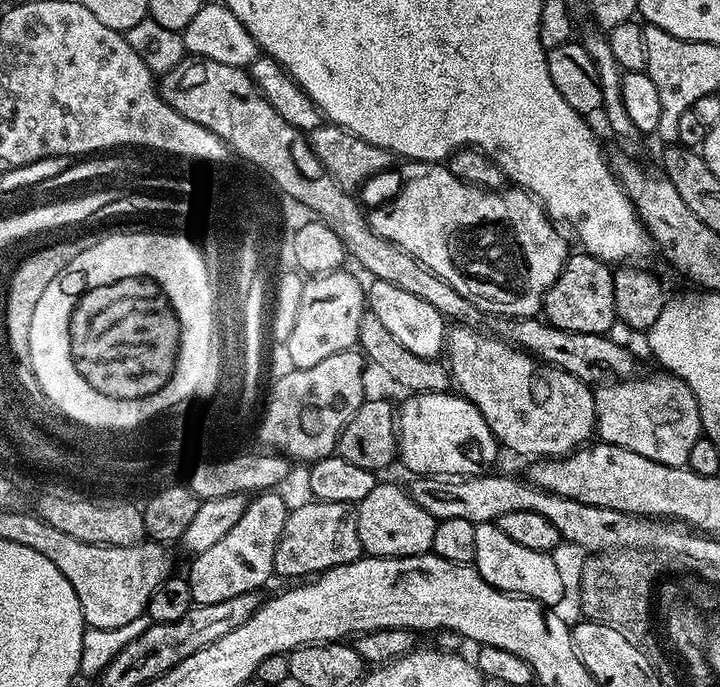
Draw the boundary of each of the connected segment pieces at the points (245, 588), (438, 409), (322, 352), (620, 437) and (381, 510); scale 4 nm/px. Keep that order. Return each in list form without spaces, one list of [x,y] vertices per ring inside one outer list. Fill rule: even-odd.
[[[269,490],[253,495],[246,512],[234,527],[216,545],[210,546],[210,550],[202,550],[202,554],[191,561],[186,579],[193,605],[226,602],[226,598],[238,598],[238,594],[260,592],[263,584],[273,579],[274,550],[278,546],[278,538],[282,538],[282,526],[286,526],[290,511],[290,504],[280,494]]]
[[[455,391],[418,392],[398,408],[398,460],[416,476],[483,476],[496,464],[498,441],[486,418]]]
[[[345,270],[305,279],[294,330],[286,343],[292,368],[315,366],[330,354],[349,351],[356,344],[358,326],[366,311],[366,288]]]
[[[659,375],[608,382],[597,387],[594,392],[596,432],[605,444],[634,450],[634,454],[662,462],[662,466],[683,468],[690,458],[694,442],[702,439],[698,402],[690,386],[686,386],[679,376]]]
[[[377,482],[374,490],[370,490],[370,494],[366,494],[366,498],[362,498],[360,503],[355,505],[354,511],[360,546],[367,555],[382,557],[423,556],[431,553],[437,519],[426,510],[422,510],[422,506],[418,502],[414,502],[411,491],[404,489],[403,492],[396,484]]]

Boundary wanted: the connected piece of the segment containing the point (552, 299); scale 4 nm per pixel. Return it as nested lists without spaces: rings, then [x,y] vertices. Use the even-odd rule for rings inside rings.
[[[583,250],[577,253],[577,256],[576,253],[569,255],[554,286],[544,295],[542,316],[558,330],[603,336],[613,331],[612,323],[616,324],[618,320],[614,302],[613,269],[597,256]]]

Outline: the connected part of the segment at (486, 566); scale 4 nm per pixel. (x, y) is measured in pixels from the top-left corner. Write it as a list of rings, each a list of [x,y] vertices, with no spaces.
[[[495,523],[476,525],[474,546],[474,566],[492,588],[500,592],[511,592],[513,596],[528,596],[531,600],[538,600],[549,606],[556,606],[563,598],[564,576],[549,553],[526,550],[526,546],[518,546],[518,542],[506,538],[506,534],[502,534],[502,530]]]

